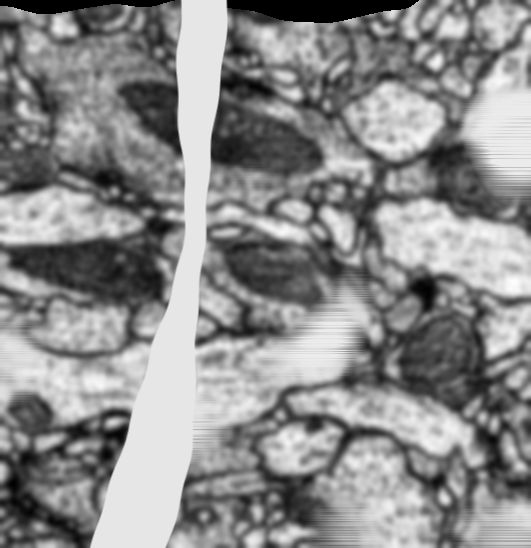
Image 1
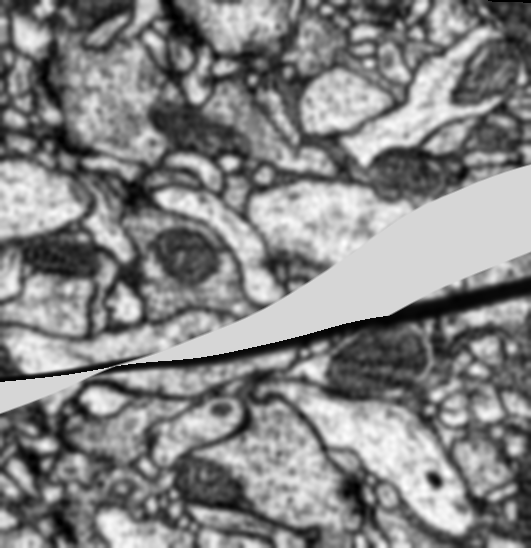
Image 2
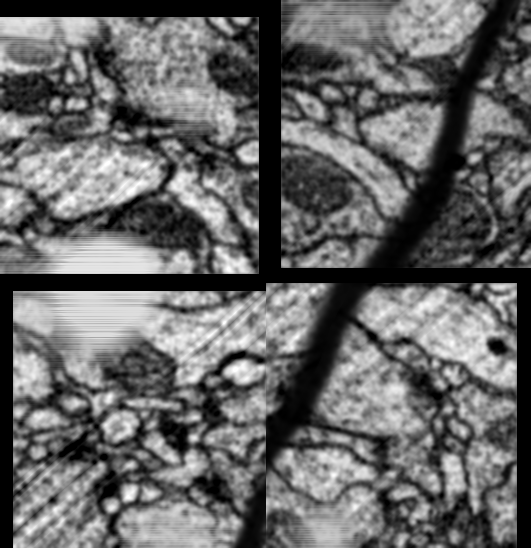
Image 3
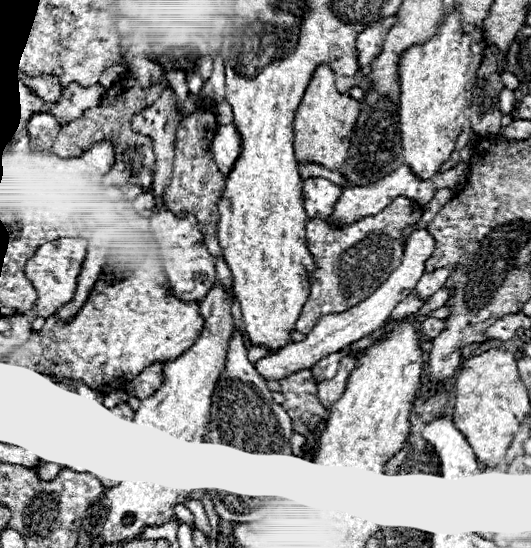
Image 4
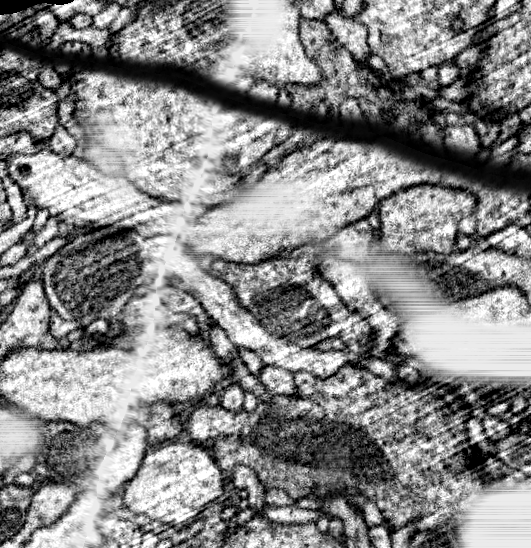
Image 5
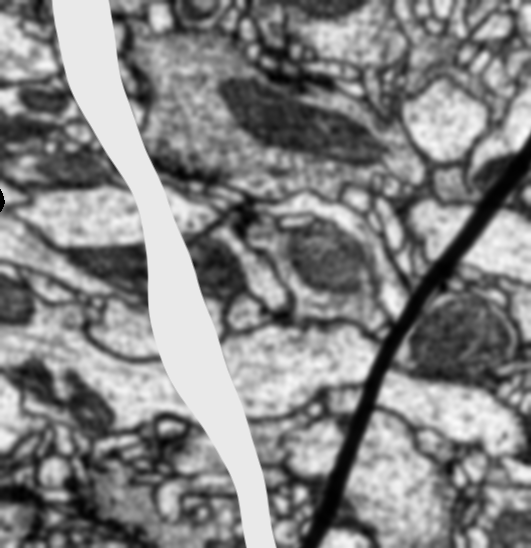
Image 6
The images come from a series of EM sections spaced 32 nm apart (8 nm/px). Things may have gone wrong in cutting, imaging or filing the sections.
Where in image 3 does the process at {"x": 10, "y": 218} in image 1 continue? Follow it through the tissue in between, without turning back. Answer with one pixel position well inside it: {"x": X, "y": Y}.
{"x": 73, "y": 179}

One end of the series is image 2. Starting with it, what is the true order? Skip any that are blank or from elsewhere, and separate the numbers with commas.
2, 3, 4, 5, 6, 1

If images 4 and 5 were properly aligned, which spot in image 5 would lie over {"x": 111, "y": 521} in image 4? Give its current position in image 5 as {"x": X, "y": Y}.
{"x": 17, "y": 154}

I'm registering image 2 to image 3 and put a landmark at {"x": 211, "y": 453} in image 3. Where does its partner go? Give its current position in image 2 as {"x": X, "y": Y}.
{"x": 63, "y": 484}

